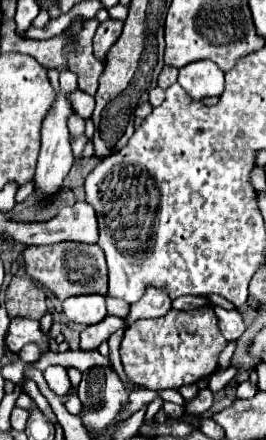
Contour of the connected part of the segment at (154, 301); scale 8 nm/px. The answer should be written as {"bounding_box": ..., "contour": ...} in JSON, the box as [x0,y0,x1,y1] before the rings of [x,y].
{"bounding_box":[126,288,172,326],"contour":[[[150,288],[150,290],[146,290],[142,300],[138,300],[136,304],[130,306],[130,314],[126,316],[126,326],[130,326],[132,322],[136,322],[140,318],[164,316],[170,308],[172,308],[170,298],[166,298],[166,294],[162,294],[162,290]]]}

